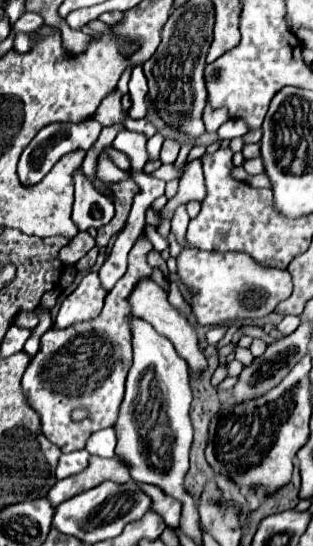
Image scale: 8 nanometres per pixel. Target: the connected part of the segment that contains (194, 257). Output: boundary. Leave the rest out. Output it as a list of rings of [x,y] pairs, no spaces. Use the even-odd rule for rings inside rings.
[[[178,205],[172,217],[172,233],[184,247],[178,263],[178,277],[192,293],[194,305],[192,313],[196,315],[200,325],[220,325],[226,321],[240,321],[240,319],[258,319],[270,315],[276,305],[292,295],[292,279],[290,273],[284,269],[262,267],[246,253],[220,253],[220,251],[198,251],[188,249],[184,241],[186,225],[190,217],[186,213],[186,205]]]

